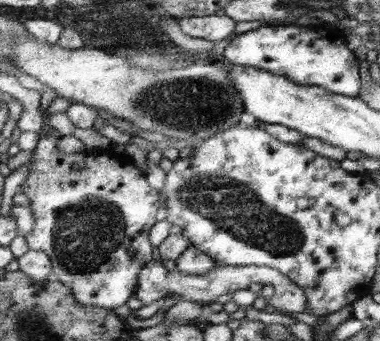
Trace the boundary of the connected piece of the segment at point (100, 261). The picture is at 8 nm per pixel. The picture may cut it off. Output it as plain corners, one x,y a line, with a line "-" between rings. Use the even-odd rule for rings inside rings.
43,122
39,142
33,150
33,161
29,167
29,172
19,188
19,192
23,192
23,194
29,197
30,209
34,218
34,225
31,232
28,232
24,236
25,240
27,240
27,246
30,250
41,251
50,258
52,262
52,278
71,288
79,304
89,307
103,307
111,310
115,307
122,307
129,298
135,296
138,288
139,275
143,267
150,260
153,260
153,246
149,242
149,228
155,224
155,214
159,210
160,194
157,194
157,190
147,182
145,172
137,168
125,154
117,153
114,149
103,152
88,152
84,150
80,153
68,154
57,147
57,142
59,142
60,137
54,136
52,133
49,134
49,130
49,125
44,125

